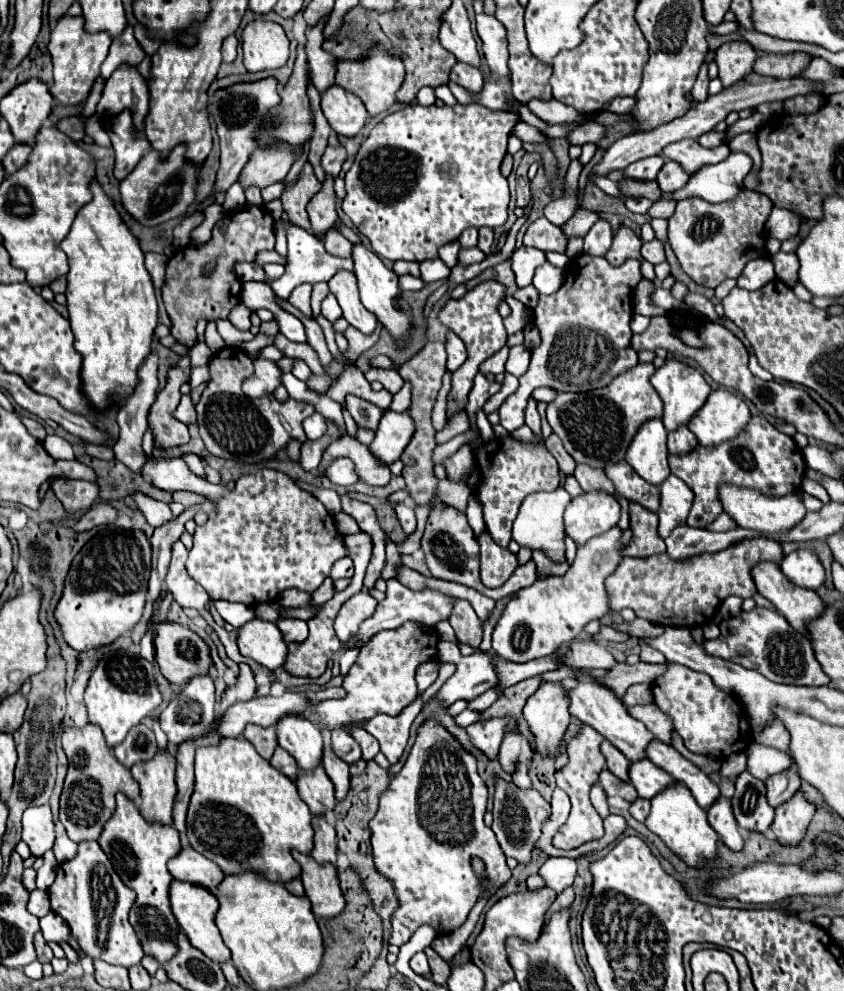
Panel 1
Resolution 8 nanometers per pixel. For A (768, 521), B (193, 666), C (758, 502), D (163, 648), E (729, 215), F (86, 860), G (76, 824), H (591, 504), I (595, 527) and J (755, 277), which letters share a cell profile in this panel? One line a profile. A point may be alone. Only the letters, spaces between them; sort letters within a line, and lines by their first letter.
A C
B D
E
F
G
H I
J

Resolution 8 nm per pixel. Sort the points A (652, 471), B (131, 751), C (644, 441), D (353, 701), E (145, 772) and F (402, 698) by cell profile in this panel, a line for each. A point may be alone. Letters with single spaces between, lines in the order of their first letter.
A C
B
D F
E

